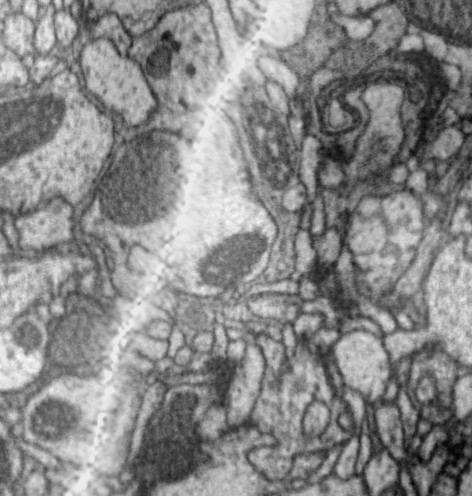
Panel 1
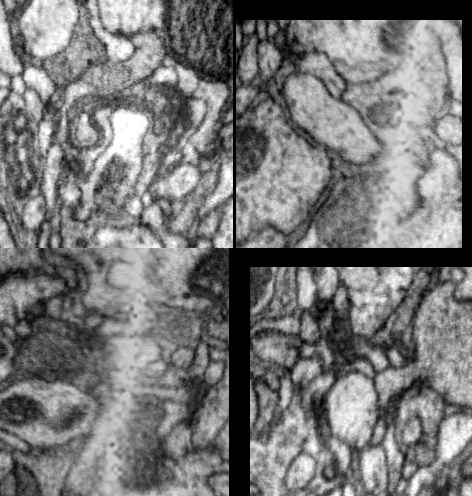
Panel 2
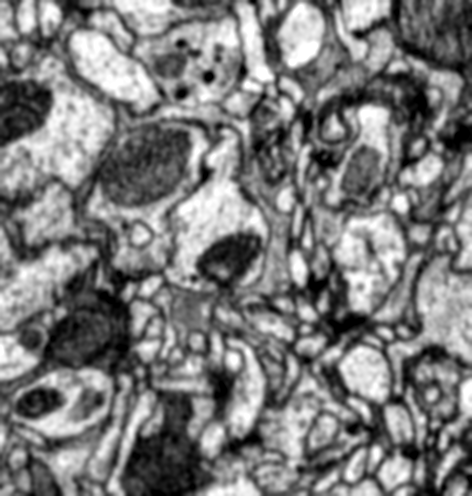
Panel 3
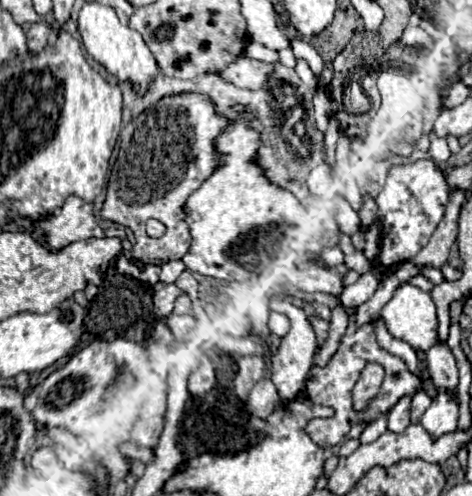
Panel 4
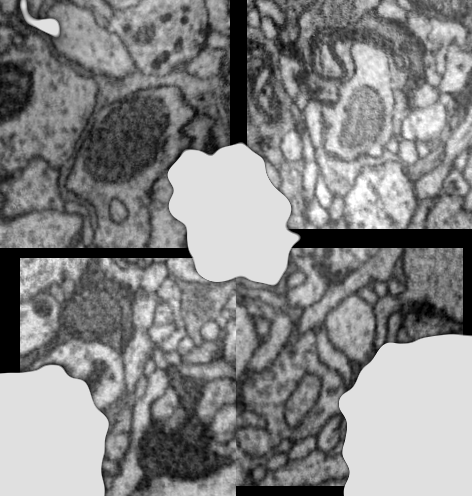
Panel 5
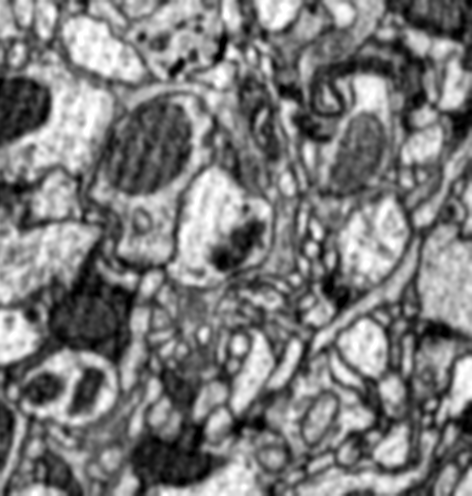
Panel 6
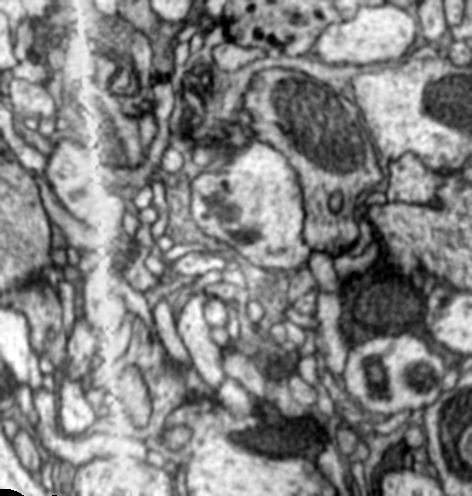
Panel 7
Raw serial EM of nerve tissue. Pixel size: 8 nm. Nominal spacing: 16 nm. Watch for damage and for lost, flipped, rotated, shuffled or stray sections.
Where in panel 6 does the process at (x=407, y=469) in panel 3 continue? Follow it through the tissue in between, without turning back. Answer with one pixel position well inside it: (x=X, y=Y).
(x=393, y=452)

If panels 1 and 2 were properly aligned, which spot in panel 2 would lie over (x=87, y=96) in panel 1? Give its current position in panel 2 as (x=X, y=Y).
(x=295, y=129)

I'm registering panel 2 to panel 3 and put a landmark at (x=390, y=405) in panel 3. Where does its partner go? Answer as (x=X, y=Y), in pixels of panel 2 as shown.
(x=368, y=446)

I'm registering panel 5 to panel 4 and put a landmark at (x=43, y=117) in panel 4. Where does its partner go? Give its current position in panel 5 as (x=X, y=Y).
(x=10, y=95)

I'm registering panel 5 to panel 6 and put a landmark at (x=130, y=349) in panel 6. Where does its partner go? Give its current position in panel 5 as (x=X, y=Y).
(x=134, y=343)

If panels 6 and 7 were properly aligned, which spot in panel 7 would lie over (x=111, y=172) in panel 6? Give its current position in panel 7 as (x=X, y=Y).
(x=361, y=153)

